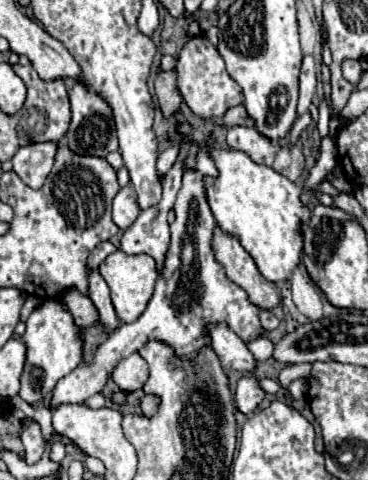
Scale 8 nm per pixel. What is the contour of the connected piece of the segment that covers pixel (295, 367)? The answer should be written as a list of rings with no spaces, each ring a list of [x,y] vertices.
[[[292,364],[292,366],[286,366],[282,372],[280,372],[280,384],[282,384],[282,388],[288,388],[290,386],[290,382],[294,380],[294,378],[298,378],[298,376],[304,376],[306,372],[304,372],[304,368],[302,368],[302,364]]]

